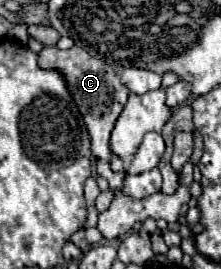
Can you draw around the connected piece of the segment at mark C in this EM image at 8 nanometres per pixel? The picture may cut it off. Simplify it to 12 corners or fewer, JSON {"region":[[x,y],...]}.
{"region":[[45,46],[39,68],[63,74],[93,156],[111,160],[111,130],[129,90],[105,60]]}

